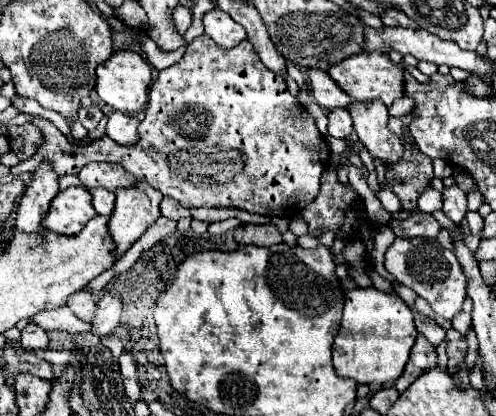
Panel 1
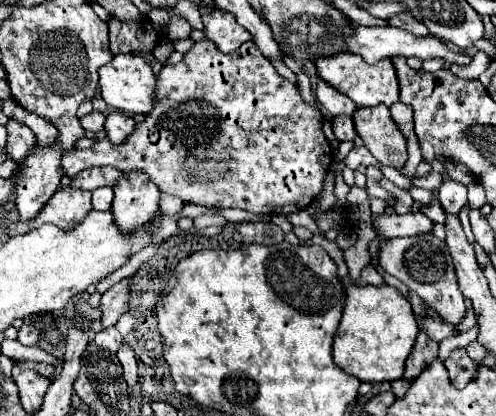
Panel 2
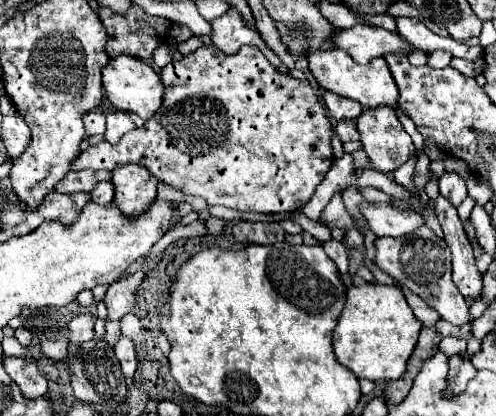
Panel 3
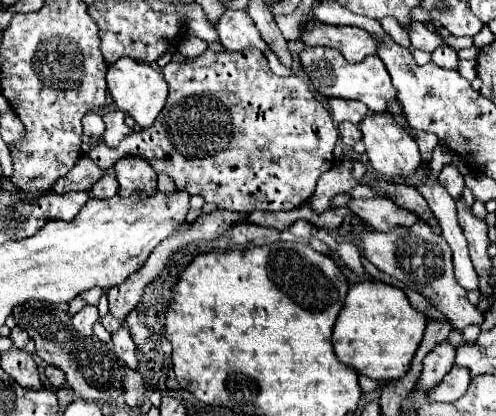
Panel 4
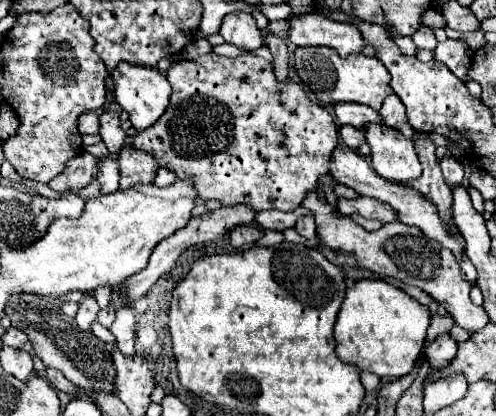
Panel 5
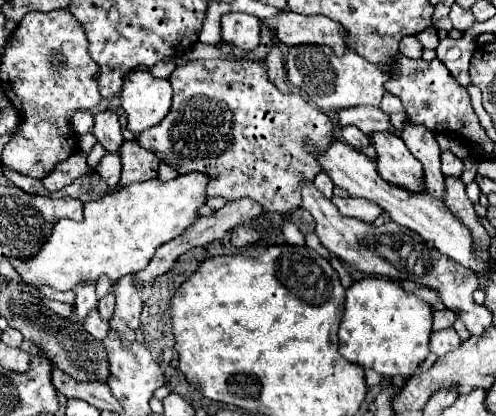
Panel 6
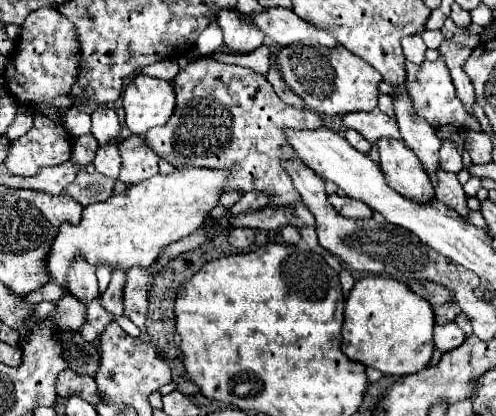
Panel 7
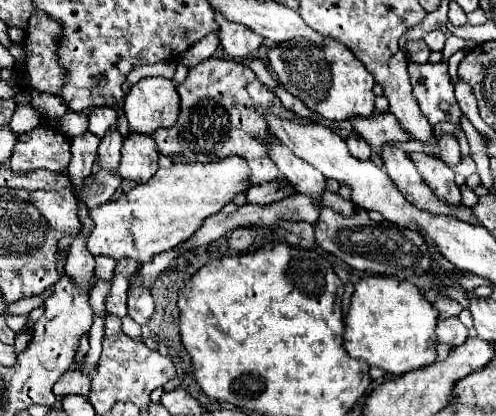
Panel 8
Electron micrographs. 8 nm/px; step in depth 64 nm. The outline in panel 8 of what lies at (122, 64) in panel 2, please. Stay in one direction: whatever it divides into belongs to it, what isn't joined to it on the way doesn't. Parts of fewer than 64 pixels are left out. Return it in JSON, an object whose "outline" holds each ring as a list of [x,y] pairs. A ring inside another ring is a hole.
{"outline":[[[142,78],[124,98],[124,114],[130,132],[152,134],[156,128],[168,128],[176,122],[180,98],[172,80]]]}

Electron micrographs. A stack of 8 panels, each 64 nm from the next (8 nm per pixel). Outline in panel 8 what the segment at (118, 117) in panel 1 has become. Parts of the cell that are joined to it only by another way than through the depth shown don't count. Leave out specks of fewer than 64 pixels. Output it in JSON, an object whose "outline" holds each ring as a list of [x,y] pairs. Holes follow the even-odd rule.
{"outline":[[[112,106],[92,108],[92,110],[88,112],[88,120],[90,120],[88,130],[90,130],[92,134],[96,134],[98,138],[104,138],[104,134],[118,124],[118,112],[116,112]]]}

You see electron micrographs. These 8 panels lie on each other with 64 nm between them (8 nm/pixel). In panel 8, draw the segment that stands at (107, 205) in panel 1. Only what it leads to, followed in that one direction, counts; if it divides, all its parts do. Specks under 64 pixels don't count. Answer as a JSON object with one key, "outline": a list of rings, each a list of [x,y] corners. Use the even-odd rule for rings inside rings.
{"outline":[[[110,132],[104,136],[104,140],[98,146],[98,164],[104,170],[118,170],[120,166],[120,148],[122,148],[122,136],[120,132]]]}

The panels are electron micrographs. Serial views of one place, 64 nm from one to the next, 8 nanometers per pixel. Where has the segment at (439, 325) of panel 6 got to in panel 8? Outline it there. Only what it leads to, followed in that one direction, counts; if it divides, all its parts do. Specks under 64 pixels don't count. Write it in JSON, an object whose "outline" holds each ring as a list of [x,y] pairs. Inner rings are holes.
{"outline":[[[438,296],[436,302],[434,302],[434,308],[440,312],[440,320],[446,320],[446,318],[452,318],[452,316],[458,316],[462,312],[462,306],[460,302],[456,300],[450,300],[450,298],[442,298]]]}

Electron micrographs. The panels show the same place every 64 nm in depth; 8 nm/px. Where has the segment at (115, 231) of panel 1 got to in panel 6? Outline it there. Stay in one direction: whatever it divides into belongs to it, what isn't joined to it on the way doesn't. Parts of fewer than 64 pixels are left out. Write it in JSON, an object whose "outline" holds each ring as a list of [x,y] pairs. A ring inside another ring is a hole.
{"outline":[[[136,140],[124,142],[120,146],[120,158],[122,158],[122,178],[120,186],[128,186],[132,182],[144,182],[156,178],[158,160],[152,152],[140,148]]]}

